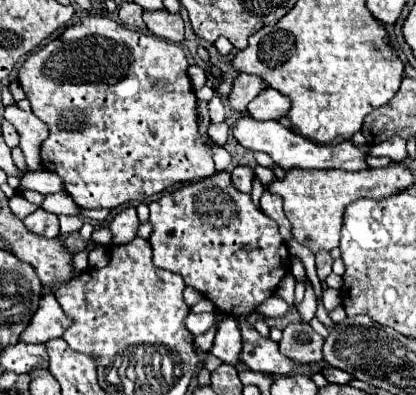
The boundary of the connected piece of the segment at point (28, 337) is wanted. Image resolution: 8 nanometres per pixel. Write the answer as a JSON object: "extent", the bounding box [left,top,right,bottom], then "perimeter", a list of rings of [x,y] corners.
{"extent":[22,294,72,344],"perimeter":[[[44,294],[40,298],[40,308],[34,314],[28,328],[22,332],[22,342],[44,344],[52,338],[60,338],[72,320],[60,310],[54,294]]]}

